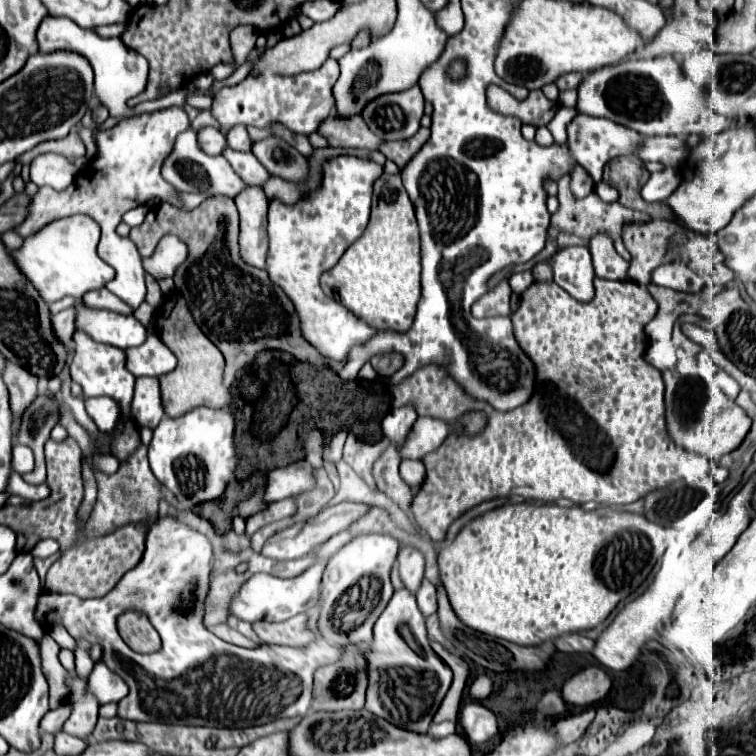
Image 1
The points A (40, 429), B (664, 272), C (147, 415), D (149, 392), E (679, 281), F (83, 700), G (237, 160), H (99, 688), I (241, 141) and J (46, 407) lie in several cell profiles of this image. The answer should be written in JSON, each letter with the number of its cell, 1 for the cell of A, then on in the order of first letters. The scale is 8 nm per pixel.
{"A":1,"B":2,"C":3,"D":3,"E":2,"F":4,"G":5,"H":6,"I":7,"J":1}

